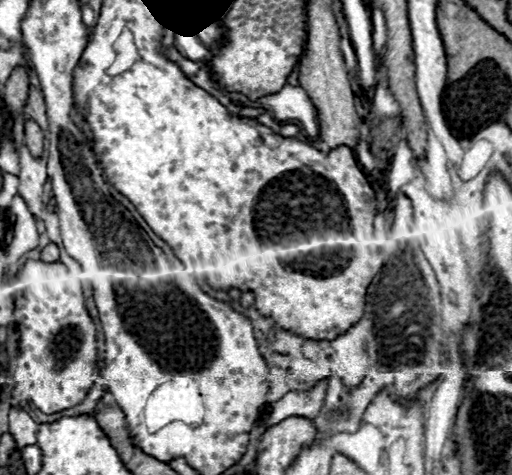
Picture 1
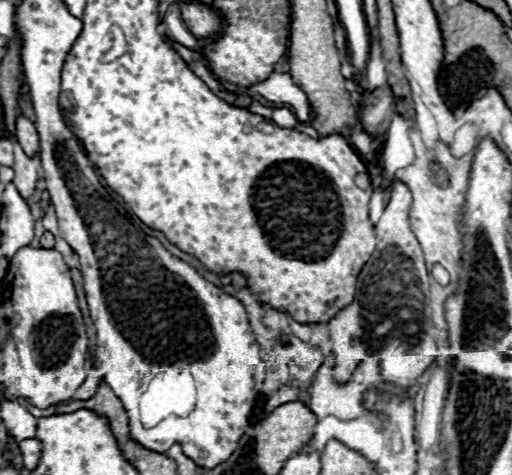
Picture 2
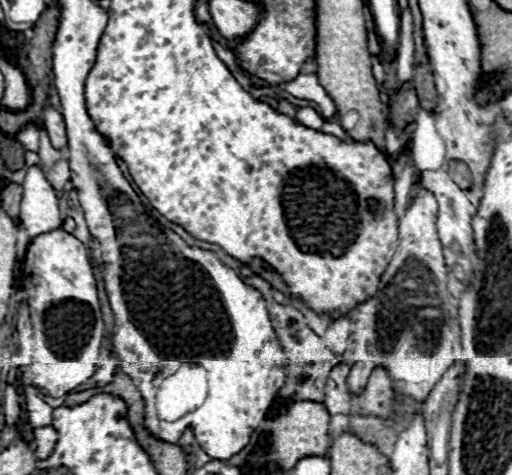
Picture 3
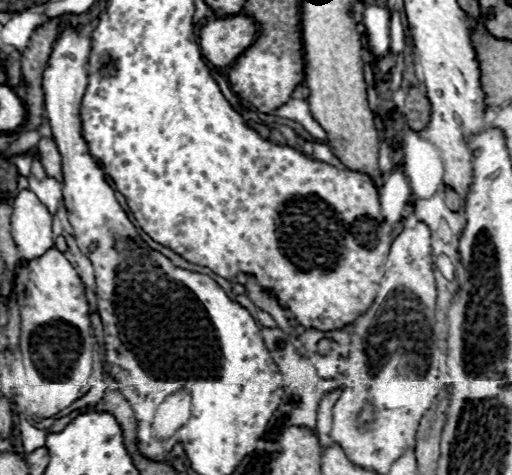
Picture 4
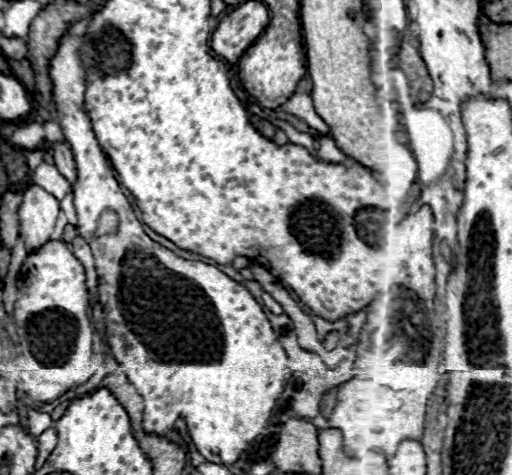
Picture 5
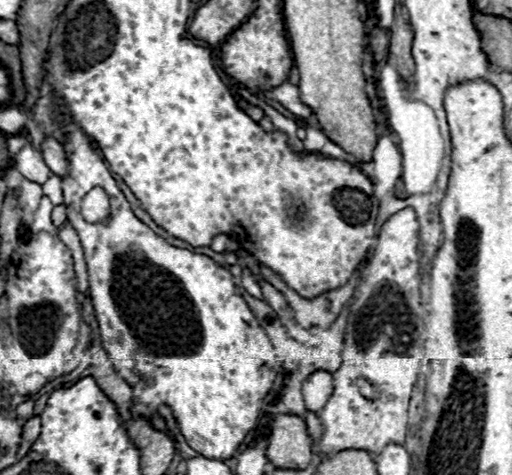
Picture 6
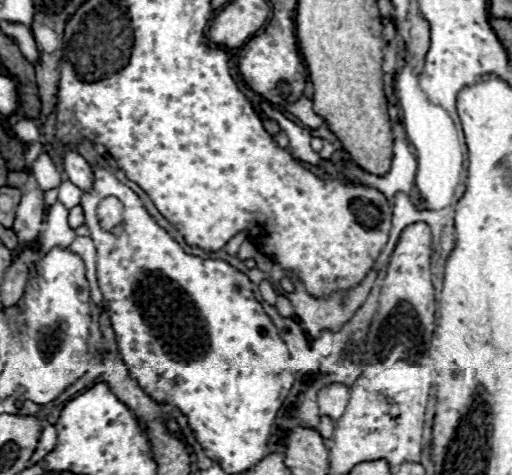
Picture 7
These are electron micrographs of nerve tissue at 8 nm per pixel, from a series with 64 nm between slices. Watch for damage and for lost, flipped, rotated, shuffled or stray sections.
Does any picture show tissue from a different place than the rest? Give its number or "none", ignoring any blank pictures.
none

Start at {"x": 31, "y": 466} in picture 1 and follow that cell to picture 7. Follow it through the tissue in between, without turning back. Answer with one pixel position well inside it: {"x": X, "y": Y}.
{"x": 48, "y": 439}

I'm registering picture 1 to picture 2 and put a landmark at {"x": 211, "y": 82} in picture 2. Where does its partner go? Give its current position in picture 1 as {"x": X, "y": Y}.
{"x": 221, "y": 94}

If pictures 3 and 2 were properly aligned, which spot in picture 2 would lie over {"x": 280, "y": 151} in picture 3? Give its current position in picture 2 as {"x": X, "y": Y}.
{"x": 255, "y": 155}

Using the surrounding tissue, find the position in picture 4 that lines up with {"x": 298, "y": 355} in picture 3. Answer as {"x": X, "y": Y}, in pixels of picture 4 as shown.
{"x": 288, "y": 378}

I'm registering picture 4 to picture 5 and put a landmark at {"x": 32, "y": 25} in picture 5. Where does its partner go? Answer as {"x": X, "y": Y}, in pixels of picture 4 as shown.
{"x": 30, "y": 38}

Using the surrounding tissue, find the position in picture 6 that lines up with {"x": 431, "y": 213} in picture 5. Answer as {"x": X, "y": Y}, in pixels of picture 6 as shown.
{"x": 416, "y": 210}

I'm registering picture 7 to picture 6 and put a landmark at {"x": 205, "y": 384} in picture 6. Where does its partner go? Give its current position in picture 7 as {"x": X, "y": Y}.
{"x": 219, "y": 393}

